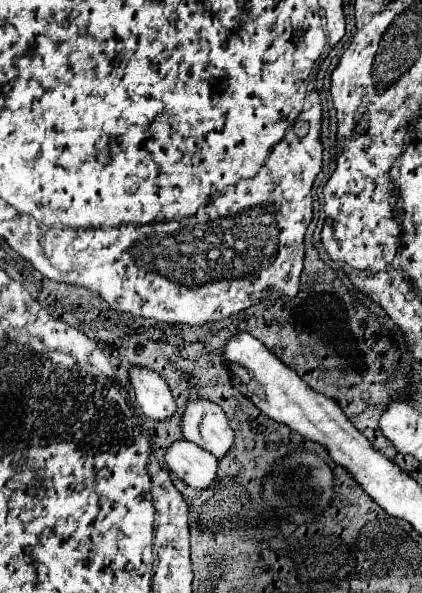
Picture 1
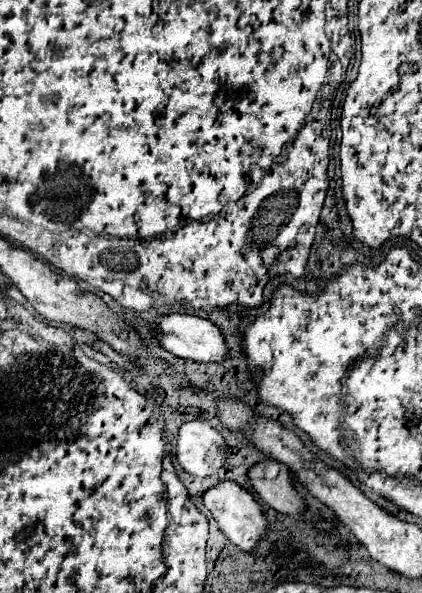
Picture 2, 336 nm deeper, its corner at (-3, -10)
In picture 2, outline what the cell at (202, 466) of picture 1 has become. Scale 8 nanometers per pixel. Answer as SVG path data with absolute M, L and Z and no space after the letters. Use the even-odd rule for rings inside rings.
M222 481L220 485L212 487L210 491L202 495L202 501L212 511L224 535L246 553L252 553L258 547L258 543L264 539L264 535L268 533L268 521L260 503L252 497L252 493L248 493L234 481Z

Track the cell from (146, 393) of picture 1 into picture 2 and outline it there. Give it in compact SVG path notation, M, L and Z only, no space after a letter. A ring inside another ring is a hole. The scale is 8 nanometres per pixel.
M190 421L180 427L176 459L180 467L196 477L212 477L226 469L228 443L206 421Z

